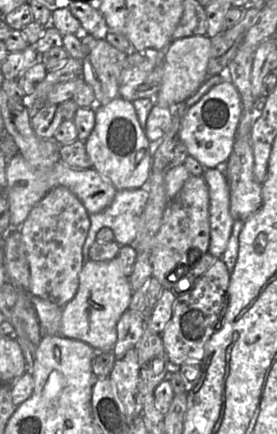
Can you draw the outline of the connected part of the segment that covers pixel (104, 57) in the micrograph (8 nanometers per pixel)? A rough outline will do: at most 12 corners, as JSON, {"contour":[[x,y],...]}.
{"contour":[[99,38],[82,60],[96,105],[120,96],[127,55]]}

